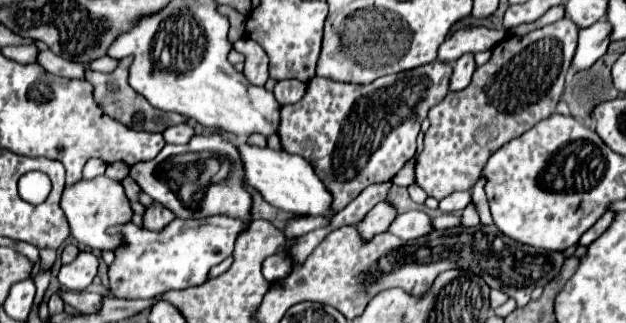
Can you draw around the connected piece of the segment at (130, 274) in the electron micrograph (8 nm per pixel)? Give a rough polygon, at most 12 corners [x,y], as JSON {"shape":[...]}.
{"shape":[[224,215],[134,223],[108,267],[110,295],[196,287],[246,225]]}

